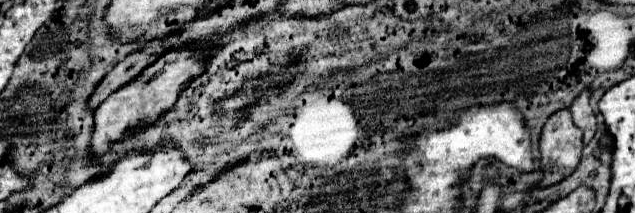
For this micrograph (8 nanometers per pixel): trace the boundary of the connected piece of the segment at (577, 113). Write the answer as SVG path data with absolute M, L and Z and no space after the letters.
M583 91L583 93L573 101L573 105L569 107L569 111L573 113L575 125L577 125L579 129L583 129L583 133L585 133L585 135L583 135L583 143L585 143L585 145L593 139L593 135L595 135L595 131L597 131L595 111L591 109L589 99L591 99L591 93L589 93L589 91Z

